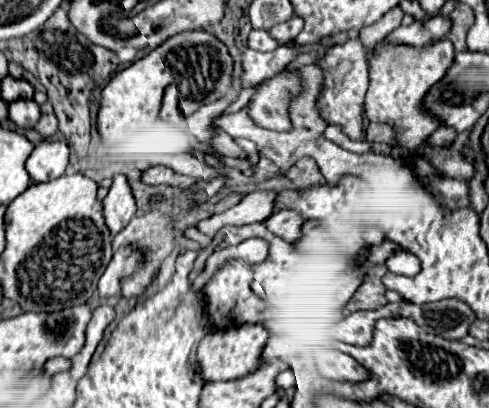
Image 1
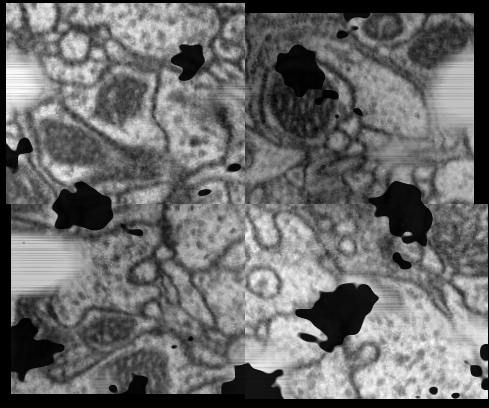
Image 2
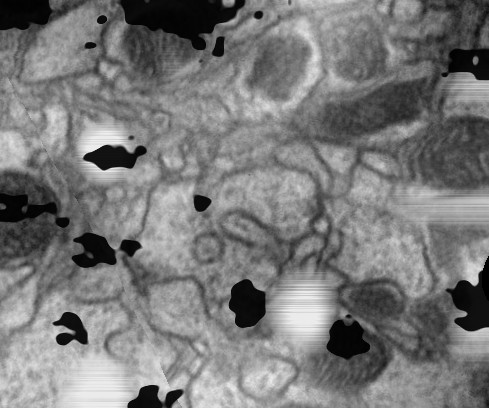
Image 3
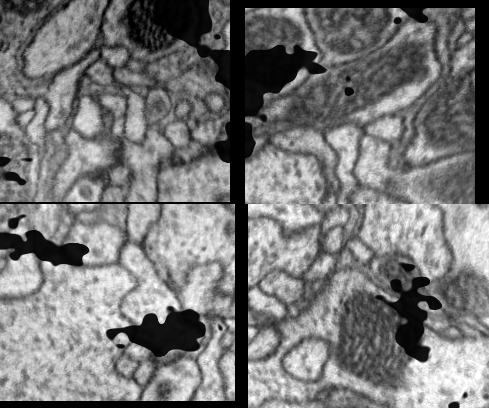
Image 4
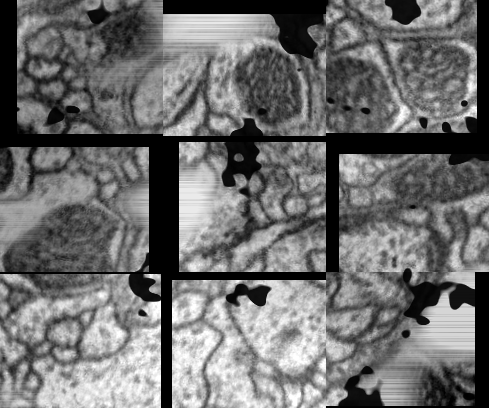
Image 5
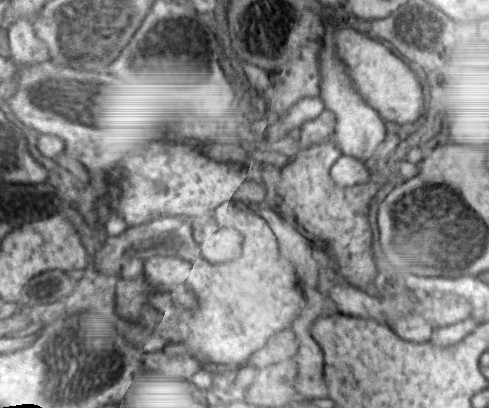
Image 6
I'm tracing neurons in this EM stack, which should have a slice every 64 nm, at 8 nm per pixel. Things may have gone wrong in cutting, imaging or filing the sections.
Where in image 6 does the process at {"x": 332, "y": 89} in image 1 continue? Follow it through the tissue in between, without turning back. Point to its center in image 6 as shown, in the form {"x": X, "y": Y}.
{"x": 172, "y": 55}

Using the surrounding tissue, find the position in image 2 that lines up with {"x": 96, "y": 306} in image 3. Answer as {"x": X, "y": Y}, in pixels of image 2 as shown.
{"x": 388, "y": 315}

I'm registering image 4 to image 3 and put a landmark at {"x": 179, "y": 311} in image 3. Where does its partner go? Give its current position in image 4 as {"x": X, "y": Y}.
{"x": 206, "y": 293}

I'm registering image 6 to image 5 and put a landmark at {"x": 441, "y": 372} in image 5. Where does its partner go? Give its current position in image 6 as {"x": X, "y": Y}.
{"x": 53, "y": 319}

